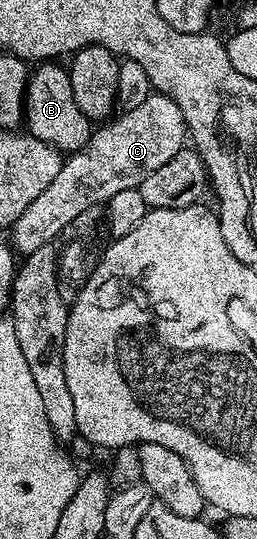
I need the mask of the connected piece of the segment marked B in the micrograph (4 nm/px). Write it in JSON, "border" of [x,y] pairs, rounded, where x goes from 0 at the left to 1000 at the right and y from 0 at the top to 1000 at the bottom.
{"border":[[[167,115],[152,126],[117,135],[101,156],[97,230],[121,237],[117,250],[160,256],[198,267],[237,286],[311,282],[346,263],[362,243],[362,224],[300,197],[300,182],[284,182],[284,152],[276,135],[230,115]]]}

